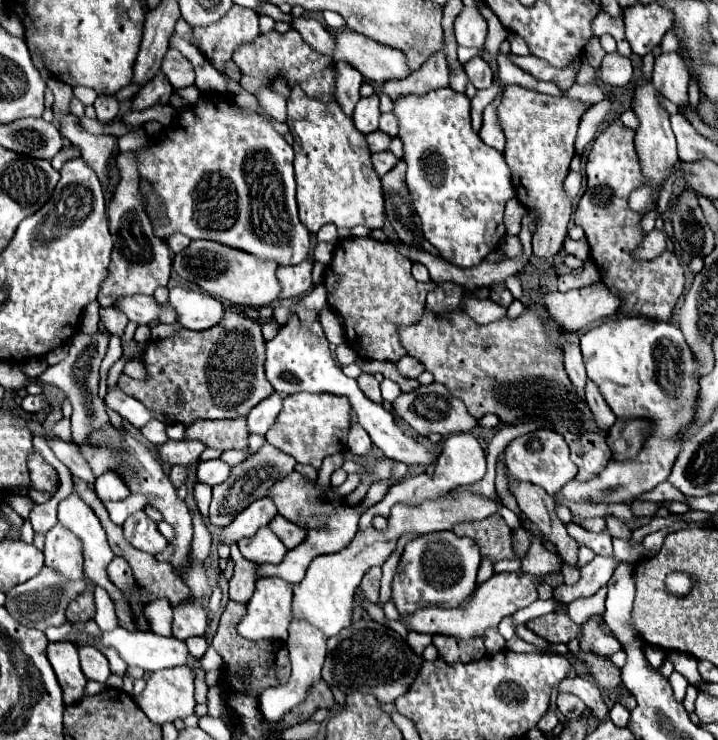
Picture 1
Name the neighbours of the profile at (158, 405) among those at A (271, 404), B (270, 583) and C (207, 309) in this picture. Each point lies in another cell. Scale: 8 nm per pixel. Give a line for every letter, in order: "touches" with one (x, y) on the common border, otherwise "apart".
A: touches (259, 403)
B: apart
C: touches (207, 328)

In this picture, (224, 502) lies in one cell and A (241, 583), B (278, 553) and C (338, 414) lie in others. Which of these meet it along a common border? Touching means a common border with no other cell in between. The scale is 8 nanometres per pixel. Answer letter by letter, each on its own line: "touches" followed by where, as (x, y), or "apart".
A: apart
B: apart
C: touches (282, 451)

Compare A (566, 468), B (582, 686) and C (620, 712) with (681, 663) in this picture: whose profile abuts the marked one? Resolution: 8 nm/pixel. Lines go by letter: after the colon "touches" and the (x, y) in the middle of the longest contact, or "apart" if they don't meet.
A: apart
B: apart
C: apart

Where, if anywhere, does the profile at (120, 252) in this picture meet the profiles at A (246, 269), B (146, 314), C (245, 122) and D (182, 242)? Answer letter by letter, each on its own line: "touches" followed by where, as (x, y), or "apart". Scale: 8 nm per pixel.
A: touches (171, 265)
B: touches (131, 294)
C: touches (151, 224)
D: touches (169, 248)

